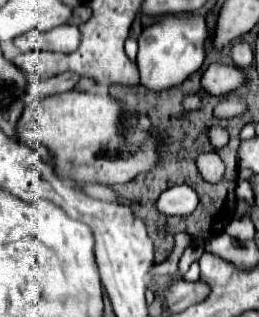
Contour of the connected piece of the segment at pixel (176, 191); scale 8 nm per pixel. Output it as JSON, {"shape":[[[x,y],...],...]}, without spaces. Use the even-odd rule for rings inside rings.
{"shape":[[[175,185],[159,195],[155,207],[161,215],[187,215],[193,211],[193,203],[197,201],[197,193],[189,185]]]}

